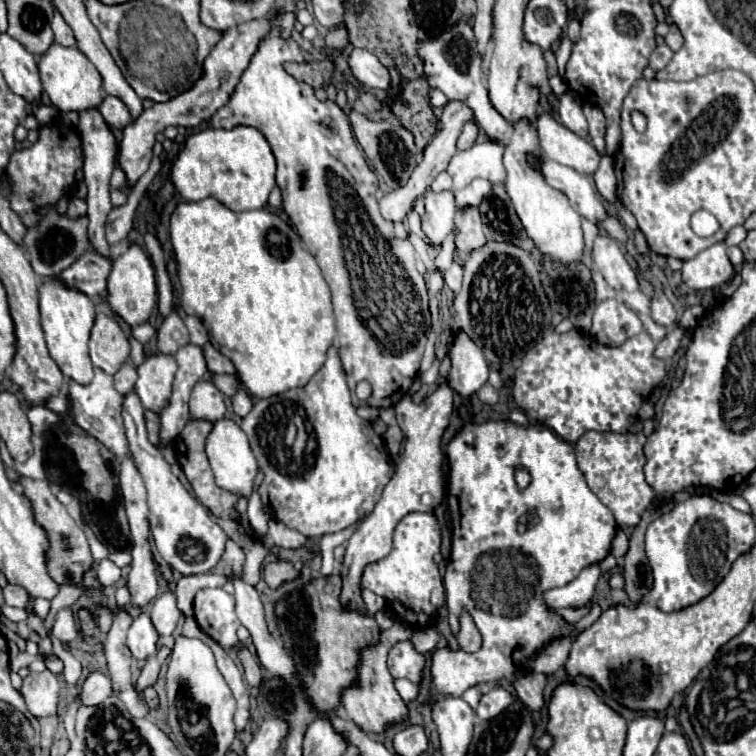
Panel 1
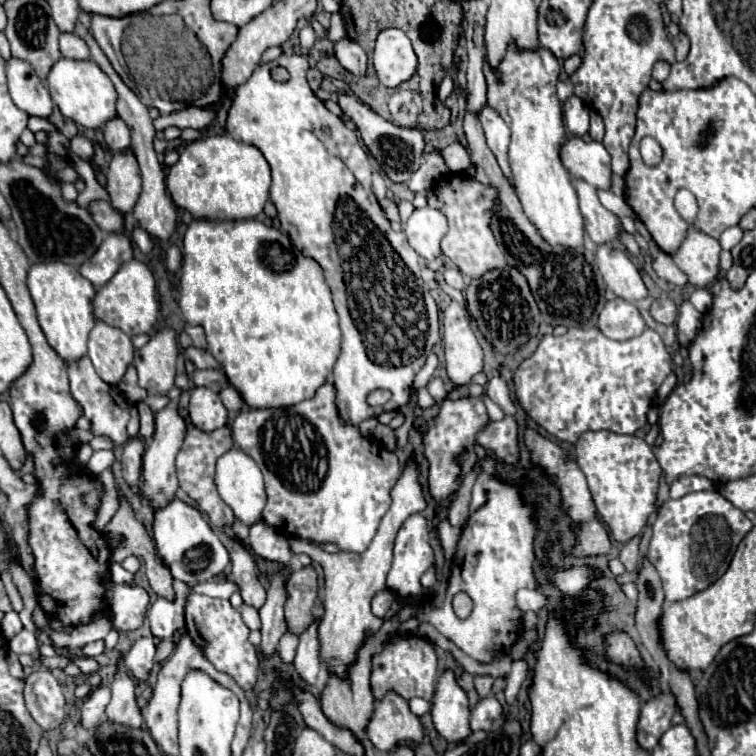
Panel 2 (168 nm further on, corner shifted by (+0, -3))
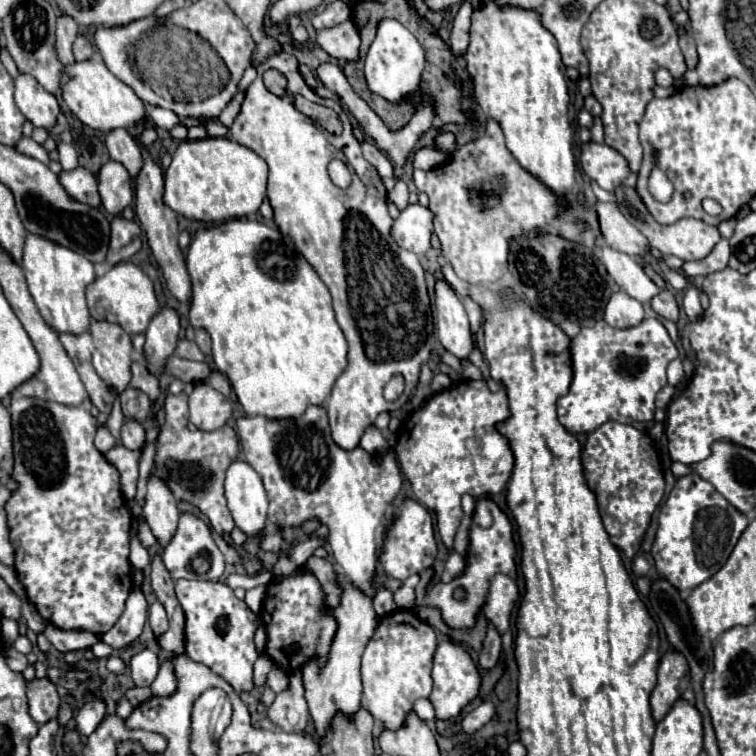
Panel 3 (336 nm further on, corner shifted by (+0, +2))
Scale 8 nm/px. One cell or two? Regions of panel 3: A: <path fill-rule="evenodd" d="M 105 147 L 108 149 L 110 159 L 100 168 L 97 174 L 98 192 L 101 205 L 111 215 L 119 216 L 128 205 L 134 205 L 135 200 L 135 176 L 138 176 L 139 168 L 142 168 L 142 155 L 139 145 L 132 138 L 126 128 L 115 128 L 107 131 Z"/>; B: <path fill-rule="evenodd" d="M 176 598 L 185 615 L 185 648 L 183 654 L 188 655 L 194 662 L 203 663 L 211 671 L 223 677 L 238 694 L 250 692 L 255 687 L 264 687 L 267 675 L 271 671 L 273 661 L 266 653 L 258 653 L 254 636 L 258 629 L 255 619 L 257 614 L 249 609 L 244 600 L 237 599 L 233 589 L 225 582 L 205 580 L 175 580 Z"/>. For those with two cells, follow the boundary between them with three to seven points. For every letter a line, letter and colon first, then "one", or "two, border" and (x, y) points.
A: two, border (110, 158), (117, 160), (134, 176)
B: two, border (259, 653), (252, 666), (252, 679), (256, 686)

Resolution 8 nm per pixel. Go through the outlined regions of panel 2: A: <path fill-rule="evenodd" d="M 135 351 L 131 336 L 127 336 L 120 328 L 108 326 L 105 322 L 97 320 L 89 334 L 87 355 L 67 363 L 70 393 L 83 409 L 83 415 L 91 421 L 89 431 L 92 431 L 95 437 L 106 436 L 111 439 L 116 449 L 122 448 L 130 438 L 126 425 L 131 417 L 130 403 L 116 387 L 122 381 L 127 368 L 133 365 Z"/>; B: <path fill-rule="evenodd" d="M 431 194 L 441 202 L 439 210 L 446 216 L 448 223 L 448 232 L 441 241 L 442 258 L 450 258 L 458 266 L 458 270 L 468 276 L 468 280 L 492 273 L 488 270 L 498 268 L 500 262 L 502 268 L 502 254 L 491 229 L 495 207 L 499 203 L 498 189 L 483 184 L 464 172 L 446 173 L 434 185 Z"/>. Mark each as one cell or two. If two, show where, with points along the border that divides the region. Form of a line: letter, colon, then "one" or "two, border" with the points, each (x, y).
A: two, border (87, 354), (94, 370), (115, 388)
B: one

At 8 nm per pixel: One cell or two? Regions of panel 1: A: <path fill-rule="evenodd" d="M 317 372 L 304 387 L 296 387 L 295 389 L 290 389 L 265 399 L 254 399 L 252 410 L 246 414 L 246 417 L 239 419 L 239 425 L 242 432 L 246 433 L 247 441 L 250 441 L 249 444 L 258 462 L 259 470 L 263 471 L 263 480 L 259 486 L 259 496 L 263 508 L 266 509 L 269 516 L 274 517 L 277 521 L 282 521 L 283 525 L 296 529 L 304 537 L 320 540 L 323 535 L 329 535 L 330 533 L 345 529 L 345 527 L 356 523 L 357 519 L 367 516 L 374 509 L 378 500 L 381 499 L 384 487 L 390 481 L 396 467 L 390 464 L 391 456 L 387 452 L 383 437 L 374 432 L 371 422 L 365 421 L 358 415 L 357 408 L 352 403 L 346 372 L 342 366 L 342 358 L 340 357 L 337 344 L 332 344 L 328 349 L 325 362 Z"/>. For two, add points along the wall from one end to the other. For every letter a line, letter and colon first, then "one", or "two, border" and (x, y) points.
A: one

